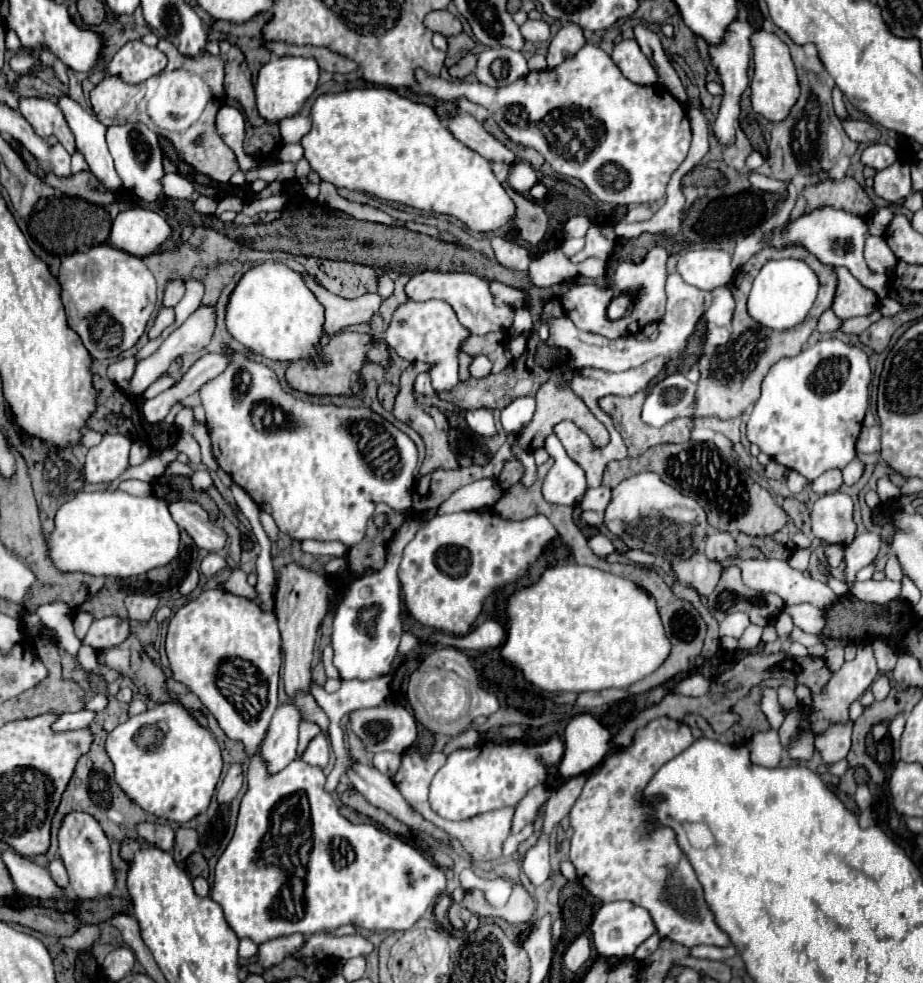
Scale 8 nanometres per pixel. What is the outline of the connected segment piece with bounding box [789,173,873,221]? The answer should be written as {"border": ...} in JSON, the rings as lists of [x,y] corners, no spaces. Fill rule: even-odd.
{"border":[[[819,173],[819,181],[815,185],[805,187],[797,197],[789,221],[795,221],[797,217],[811,213],[819,207],[843,209],[867,219],[873,211],[873,201],[869,199],[869,195],[865,195],[863,187],[853,177],[845,177],[843,181],[833,183],[825,173]]]}

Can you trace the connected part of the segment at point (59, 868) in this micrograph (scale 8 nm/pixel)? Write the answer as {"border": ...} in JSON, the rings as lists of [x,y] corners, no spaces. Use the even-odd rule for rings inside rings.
{"border":[[[59,859],[51,861],[51,865],[49,865],[49,873],[51,873],[51,877],[53,877],[53,881],[55,881],[57,887],[61,887],[61,889],[67,889],[67,887],[69,887],[67,871],[65,871],[65,867],[63,867],[63,863],[61,863]]]}

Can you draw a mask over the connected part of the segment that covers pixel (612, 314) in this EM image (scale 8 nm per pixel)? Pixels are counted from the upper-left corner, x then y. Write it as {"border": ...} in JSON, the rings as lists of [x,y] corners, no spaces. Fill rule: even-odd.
{"border":[[[619,293],[609,305],[609,319],[621,319],[633,305],[633,293]]]}

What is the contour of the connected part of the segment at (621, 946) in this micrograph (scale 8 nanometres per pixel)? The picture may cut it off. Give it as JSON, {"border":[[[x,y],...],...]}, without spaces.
{"border":[[[615,901],[615,903],[603,905],[597,911],[597,915],[591,923],[591,933],[593,933],[595,949],[603,957],[623,957],[625,959],[625,957],[631,957],[635,953],[635,949],[655,933],[655,925],[653,925],[653,919],[647,909],[643,909],[631,901]]]}

